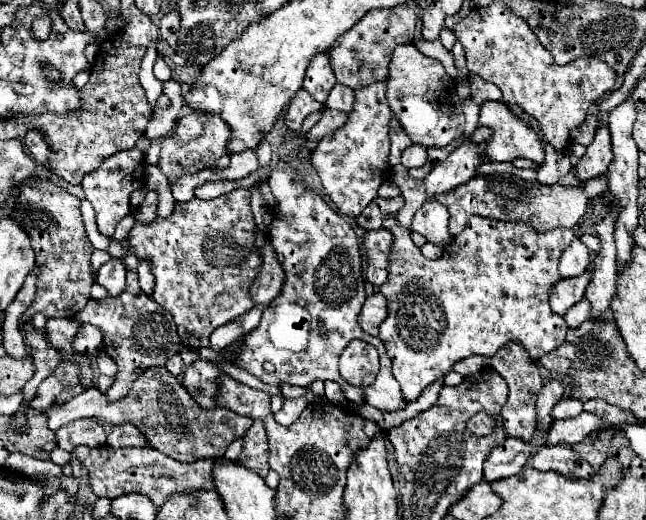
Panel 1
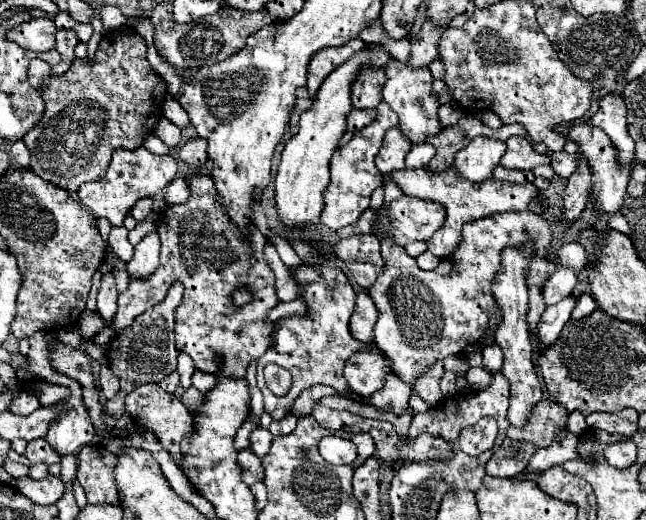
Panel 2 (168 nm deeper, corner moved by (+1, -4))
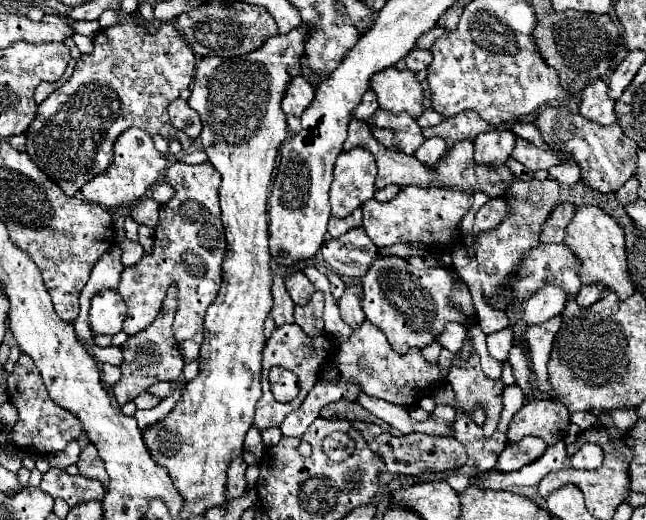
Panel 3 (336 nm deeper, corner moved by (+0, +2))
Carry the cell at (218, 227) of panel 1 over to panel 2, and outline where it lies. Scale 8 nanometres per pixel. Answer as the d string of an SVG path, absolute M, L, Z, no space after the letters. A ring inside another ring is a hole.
M194 174L188 178L188 184L192 188L192 196L186 204L172 204L166 206L160 214L158 222L158 236L162 242L160 248L160 266L158 270L148 276L148 278L130 277L128 290L118 296L118 312L114 316L114 326L116 328L126 328L132 324L132 320L142 314L148 306L156 306L166 298L168 286L172 282L182 282L184 284L184 298L180 302L180 308L176 310L176 348L180 352L186 352L198 370L208 372L208 374L220 374L220 376L230 376L230 378L244 378L246 370L252 360L260 358L272 338L272 324L266 324L266 312L278 304L276 292L274 292L274 274L270 266L264 260L262 248L266 244L264 234L250 222L250 234L244 234L228 216L228 210L220 204L218 194L214 190L214 182L206 174ZM246 288L252 292L252 302L244 306L234 304L234 290Z

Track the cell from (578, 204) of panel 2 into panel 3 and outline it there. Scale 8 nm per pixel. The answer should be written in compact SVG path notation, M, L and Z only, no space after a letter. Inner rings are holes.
M559 204L559 206L555 206L555 210L549 214L547 222L541 228L539 240L541 242L561 244L563 238L565 238L565 228L567 228L567 224L573 218L573 212L575 212L573 204Z

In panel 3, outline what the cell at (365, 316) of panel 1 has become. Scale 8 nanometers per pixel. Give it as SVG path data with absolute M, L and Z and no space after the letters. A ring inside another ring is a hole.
M355 284L355 286L347 286L345 294L339 300L341 316L351 328L357 328L365 320L365 314L361 310L361 296L363 296L363 290L359 284Z

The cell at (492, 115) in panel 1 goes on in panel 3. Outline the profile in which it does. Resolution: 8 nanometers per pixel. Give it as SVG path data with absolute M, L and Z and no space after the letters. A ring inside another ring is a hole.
M517 138L517 146L513 150L513 158L523 162L529 170L549 170L551 166L557 166L561 160L557 154L551 154L551 152L545 152L541 148L537 148L535 144L523 140L523 138Z

